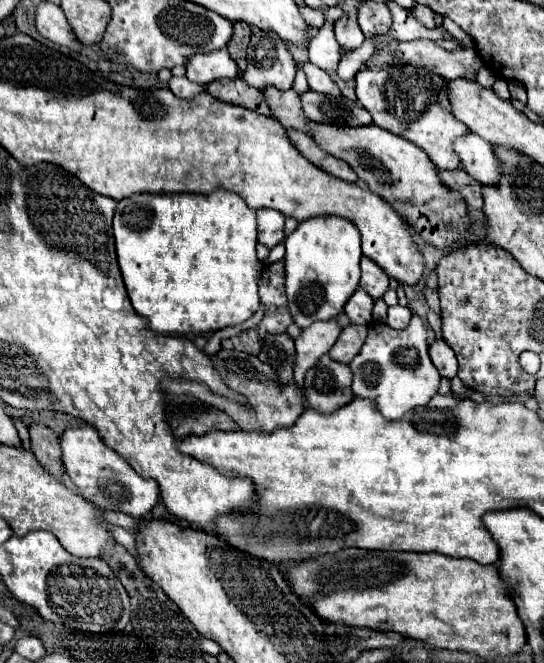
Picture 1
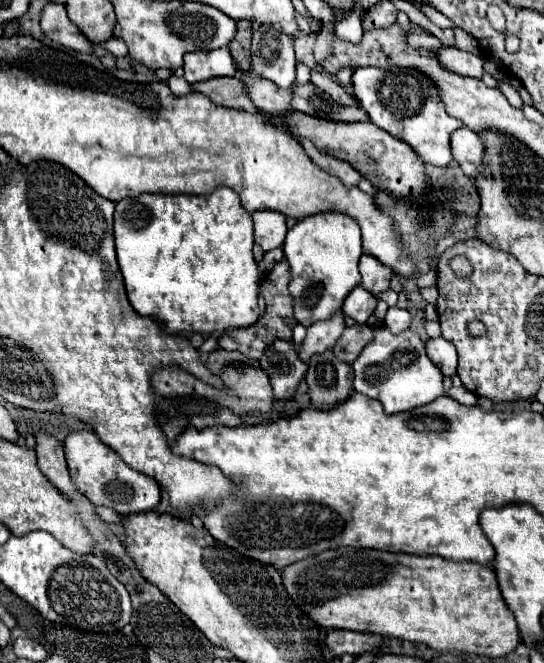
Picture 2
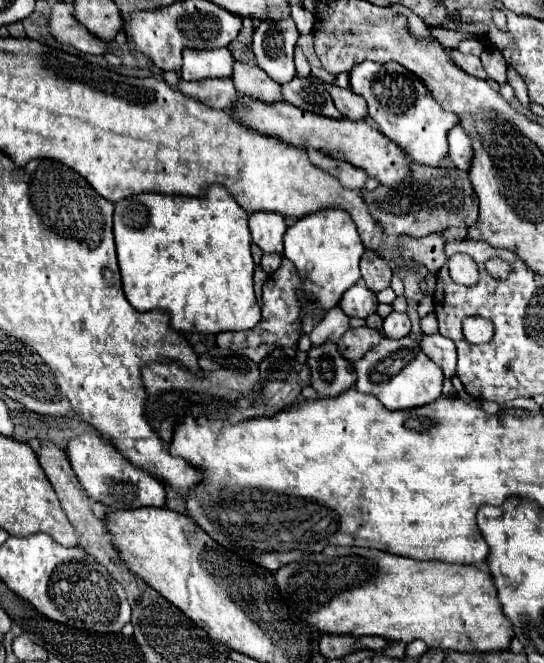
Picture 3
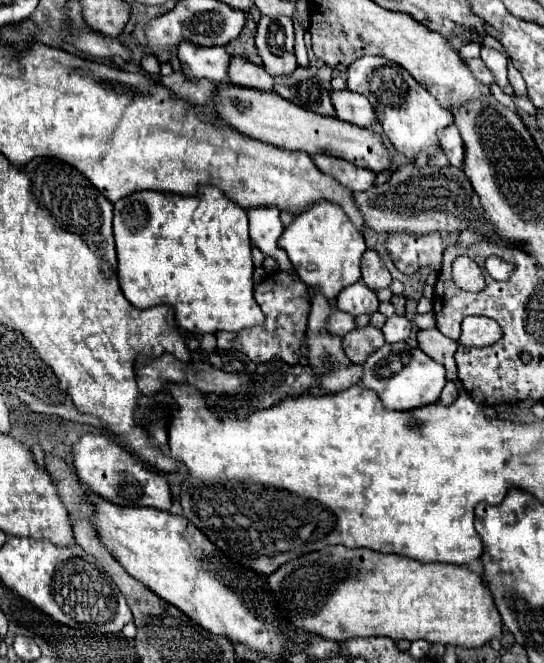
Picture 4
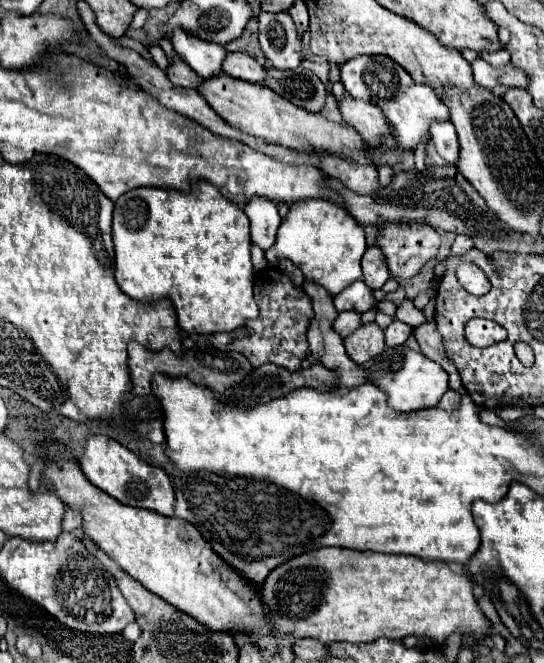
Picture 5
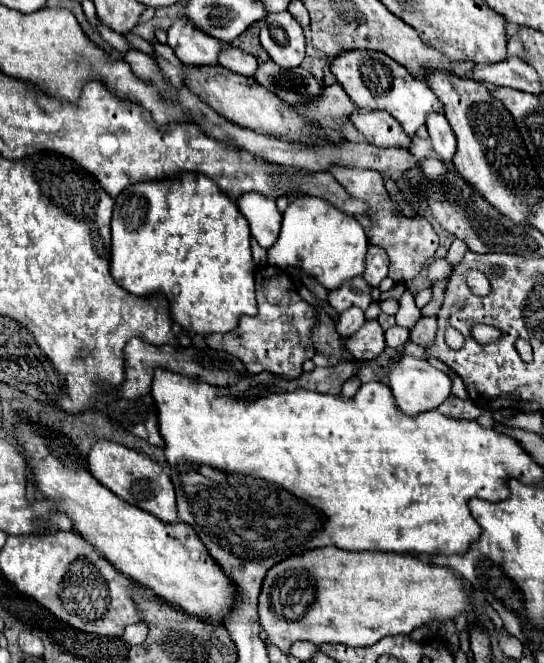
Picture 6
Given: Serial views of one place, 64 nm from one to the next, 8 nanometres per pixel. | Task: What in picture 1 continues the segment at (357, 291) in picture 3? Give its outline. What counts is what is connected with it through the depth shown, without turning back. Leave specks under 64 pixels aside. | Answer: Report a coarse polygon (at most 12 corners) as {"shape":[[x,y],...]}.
{"shape":[[362,288],[346,302],[352,324],[370,324],[374,300]]}

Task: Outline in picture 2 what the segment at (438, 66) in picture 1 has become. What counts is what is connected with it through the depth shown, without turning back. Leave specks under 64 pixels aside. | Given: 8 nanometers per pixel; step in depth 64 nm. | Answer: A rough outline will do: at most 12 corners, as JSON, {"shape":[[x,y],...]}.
{"shape":[[440,48],[450,72],[482,78],[482,58],[458,48]]}

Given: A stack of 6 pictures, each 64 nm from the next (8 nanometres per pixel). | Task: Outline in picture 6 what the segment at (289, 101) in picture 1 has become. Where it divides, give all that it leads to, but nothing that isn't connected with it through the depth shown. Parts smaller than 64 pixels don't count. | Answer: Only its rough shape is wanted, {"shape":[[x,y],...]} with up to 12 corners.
{"shape":[[220,42],[218,64],[252,76],[256,58]]}

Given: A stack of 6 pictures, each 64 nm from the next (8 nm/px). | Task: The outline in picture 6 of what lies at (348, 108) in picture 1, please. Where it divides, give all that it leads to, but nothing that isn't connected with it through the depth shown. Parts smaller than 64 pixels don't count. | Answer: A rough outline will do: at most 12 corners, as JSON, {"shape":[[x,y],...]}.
{"shape":[[258,62],[252,78],[288,104],[322,90],[304,68]]}

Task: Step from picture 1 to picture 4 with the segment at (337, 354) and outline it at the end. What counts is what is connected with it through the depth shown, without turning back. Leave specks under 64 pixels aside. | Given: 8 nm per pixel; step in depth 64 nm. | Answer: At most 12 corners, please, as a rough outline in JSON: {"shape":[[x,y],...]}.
{"shape":[[372,324],[354,328],[342,338],[354,364],[384,344],[384,334]]}

